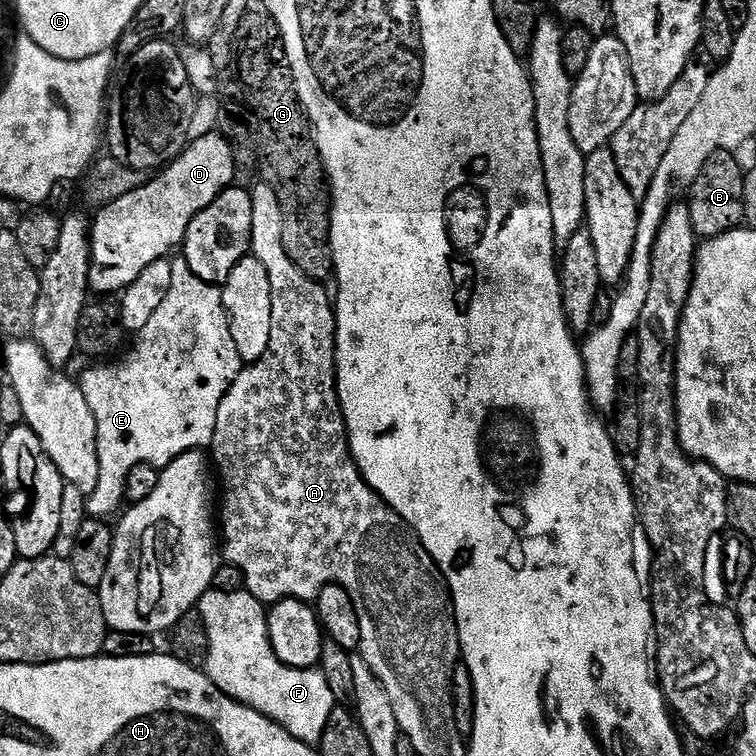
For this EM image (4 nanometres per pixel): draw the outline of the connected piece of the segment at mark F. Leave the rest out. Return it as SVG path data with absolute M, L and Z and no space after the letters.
M209 590L204 593L198 605L200 617L208 631L208 663L206 674L232 700L239 704L258 710L266 718L270 718L282 730L286 730L298 742L319 745L322 734L330 722L330 714L338 706L334 693L330 691L330 682L316 668L291 668L276 657L268 633L268 613L265 605L255 600L249 592L241 590L234 594L226 594Z

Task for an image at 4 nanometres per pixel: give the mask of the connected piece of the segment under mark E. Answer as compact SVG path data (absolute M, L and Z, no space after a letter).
M182 258L172 260L170 290L154 318L146 322L141 332L135 333L133 340L136 341L132 349L121 360L113 359L112 365L97 363L100 364L97 368L88 368L78 376L98 430L98 486L94 486L87 497L88 515L92 518L112 518L121 511L120 504L125 503L126 474L130 474L134 466L153 464L163 470L182 454L211 449L218 406L222 406L222 398L242 367L238 346L234 346L234 334L230 334L223 291L217 285L202 282Z

